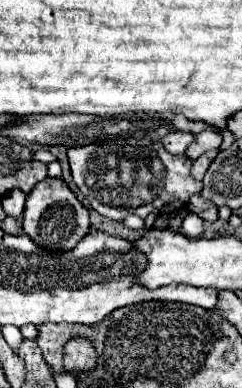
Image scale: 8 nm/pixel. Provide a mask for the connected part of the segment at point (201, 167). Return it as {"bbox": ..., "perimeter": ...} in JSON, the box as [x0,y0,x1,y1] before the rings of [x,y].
{"bbox":[191,150,217,180],"perimeter":[[[209,150],[209,152],[205,152],[203,156],[199,156],[199,158],[193,162],[191,174],[193,174],[195,180],[203,180],[203,176],[205,176],[205,172],[207,172],[207,168],[209,168],[209,164],[213,162],[215,156],[217,156],[217,150]]]}

